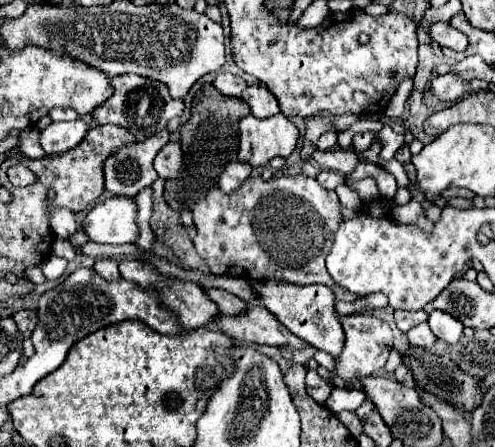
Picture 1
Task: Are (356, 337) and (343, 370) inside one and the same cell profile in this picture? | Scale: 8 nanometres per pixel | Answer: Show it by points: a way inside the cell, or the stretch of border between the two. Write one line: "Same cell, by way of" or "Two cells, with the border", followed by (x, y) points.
Same cell, by way of (348, 354)

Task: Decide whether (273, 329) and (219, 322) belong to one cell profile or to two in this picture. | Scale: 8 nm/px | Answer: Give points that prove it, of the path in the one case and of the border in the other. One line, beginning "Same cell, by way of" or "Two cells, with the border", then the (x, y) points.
Same cell, by way of (268, 333), (256, 329)

